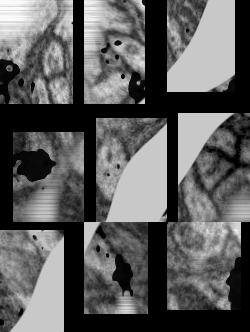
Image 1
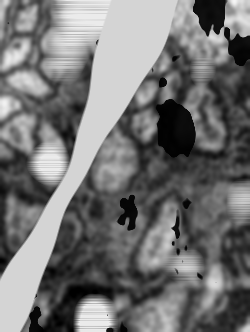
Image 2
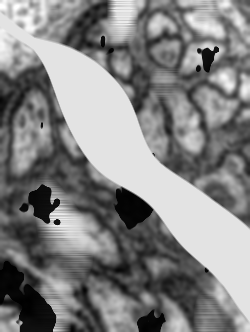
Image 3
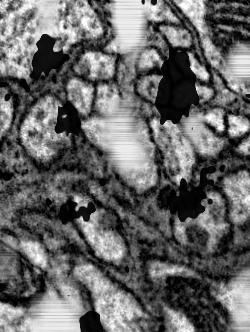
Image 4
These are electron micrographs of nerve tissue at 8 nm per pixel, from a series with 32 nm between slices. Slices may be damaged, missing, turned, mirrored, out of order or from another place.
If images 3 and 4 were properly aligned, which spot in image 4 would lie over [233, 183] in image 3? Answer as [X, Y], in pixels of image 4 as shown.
[213, 229]

